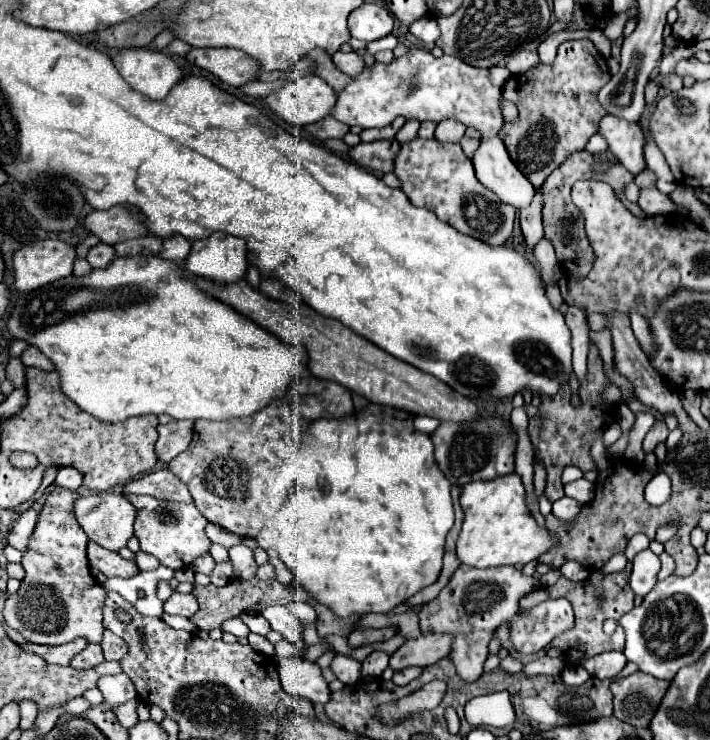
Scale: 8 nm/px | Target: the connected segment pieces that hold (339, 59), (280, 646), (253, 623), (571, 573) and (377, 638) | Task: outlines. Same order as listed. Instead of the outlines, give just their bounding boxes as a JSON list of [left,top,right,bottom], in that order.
[[333,51,365,77],[275,639,299,657],[241,613,271,635],[561,563,589,581],[349,627,395,647]]

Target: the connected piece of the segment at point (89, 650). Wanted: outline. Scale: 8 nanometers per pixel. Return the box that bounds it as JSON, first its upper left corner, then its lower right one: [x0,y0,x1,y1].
[71,643,103,669]

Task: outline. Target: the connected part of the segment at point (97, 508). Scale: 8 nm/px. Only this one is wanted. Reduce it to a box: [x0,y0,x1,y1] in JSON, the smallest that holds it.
[75,491,136,551]

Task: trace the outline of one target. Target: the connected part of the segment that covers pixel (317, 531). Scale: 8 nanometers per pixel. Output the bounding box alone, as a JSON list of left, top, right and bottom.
[249,405,455,617]

